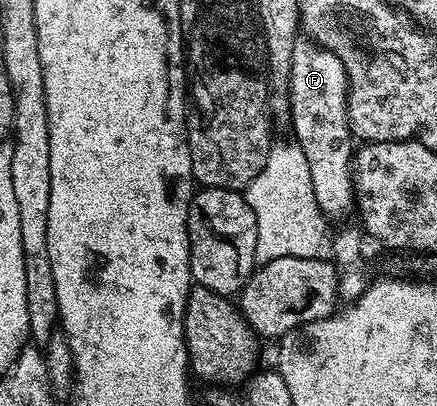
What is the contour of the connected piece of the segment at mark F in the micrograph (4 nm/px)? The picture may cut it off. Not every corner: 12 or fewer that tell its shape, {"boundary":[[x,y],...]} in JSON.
{"boundary":[[297,40],[291,137],[325,219],[354,206],[348,77]]}

